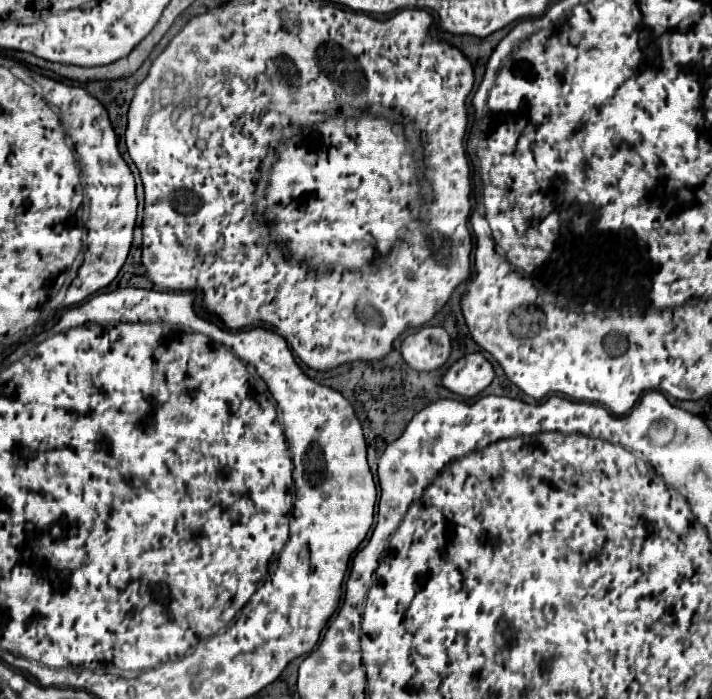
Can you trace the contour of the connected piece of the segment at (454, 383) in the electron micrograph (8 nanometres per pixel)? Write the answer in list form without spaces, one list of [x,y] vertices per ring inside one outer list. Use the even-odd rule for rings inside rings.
[[[472,353],[452,363],[442,375],[440,385],[464,399],[472,399],[478,393],[482,393],[492,383],[492,379],[492,365],[480,353]]]

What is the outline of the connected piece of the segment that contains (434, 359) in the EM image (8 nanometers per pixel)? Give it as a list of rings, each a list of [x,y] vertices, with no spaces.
[[[420,327],[404,337],[400,355],[416,371],[440,369],[450,357],[450,337],[442,327]]]

